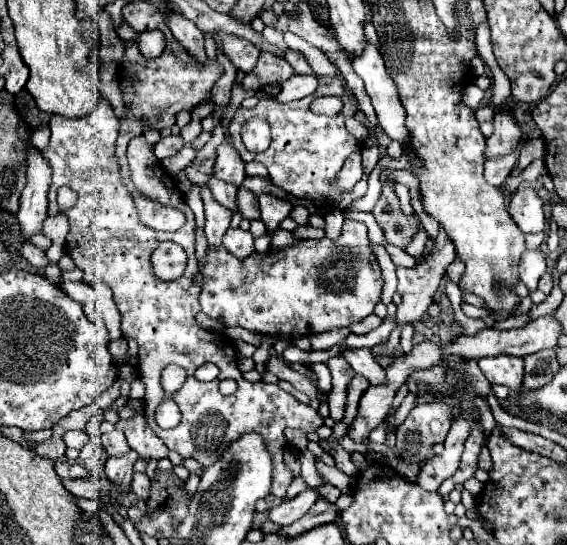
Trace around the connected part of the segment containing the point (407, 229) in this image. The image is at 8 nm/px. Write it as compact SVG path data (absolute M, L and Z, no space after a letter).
M390 181L382 183L382 195L372 213L378 221L378 225L384 229L386 241L392 245L398 245L402 249L412 241L412 235L420 223L418 215L406 217L400 211L400 201L398 201L398 197L394 193L394 185Z

